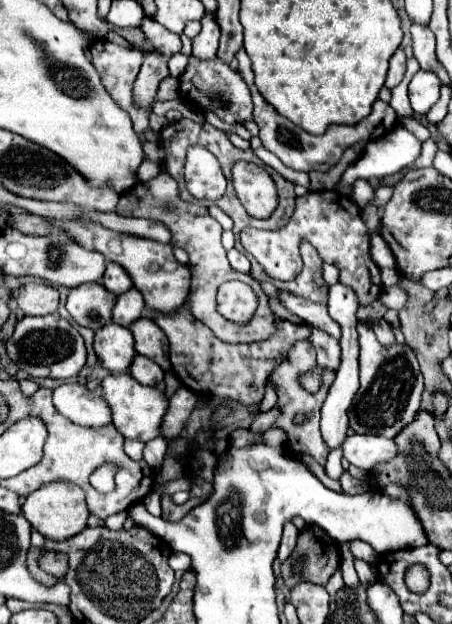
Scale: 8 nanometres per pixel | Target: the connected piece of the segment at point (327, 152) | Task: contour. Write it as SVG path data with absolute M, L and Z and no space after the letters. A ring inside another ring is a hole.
M238 50L236 52L236 60L238 60L238 72L240 76L244 78L244 82L248 84L250 92L252 92L252 100L254 100L254 106L256 106L256 114L254 114L254 122L258 124L260 128L260 140L262 140L262 146L270 152L274 152L288 168L292 170L304 170L304 172L312 172L312 170L318 170L318 172L326 172L330 170L344 154L344 150L356 142L368 142L368 140L376 140L376 138L382 138L384 134L388 134L388 130L392 130L396 126L396 112L390 104L382 102L382 100L376 100L374 102L374 110L368 118L364 118L362 122L358 124L332 124L328 126L328 130L322 134L322 136L314 136L314 134L308 134L306 130L302 130L300 126L292 124L288 118L280 116L272 104L268 104L262 94L256 90L254 86L254 74L252 74L252 68L250 68L250 58L246 56L244 50Z

